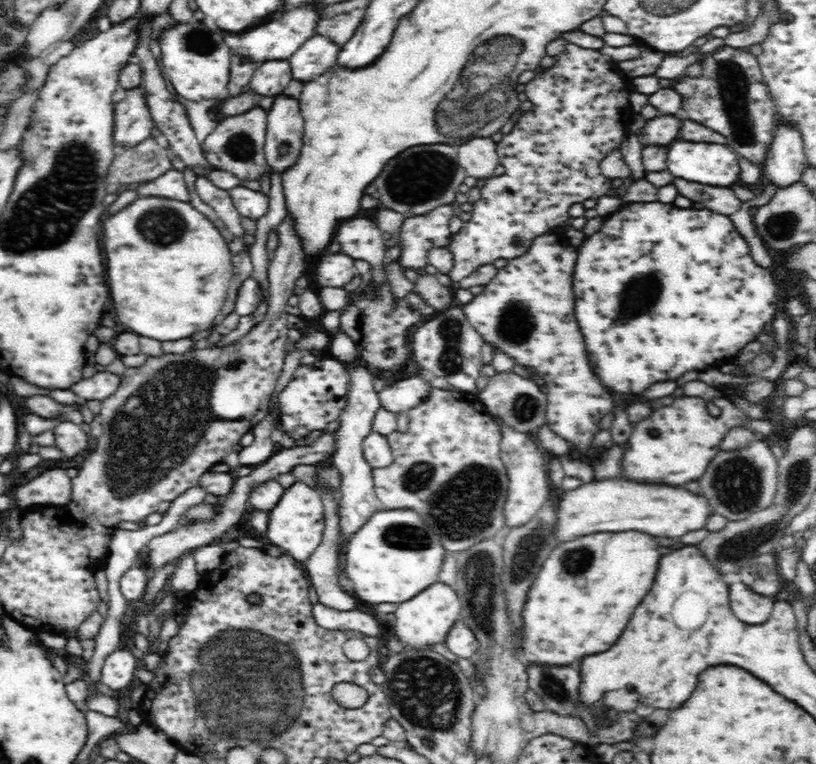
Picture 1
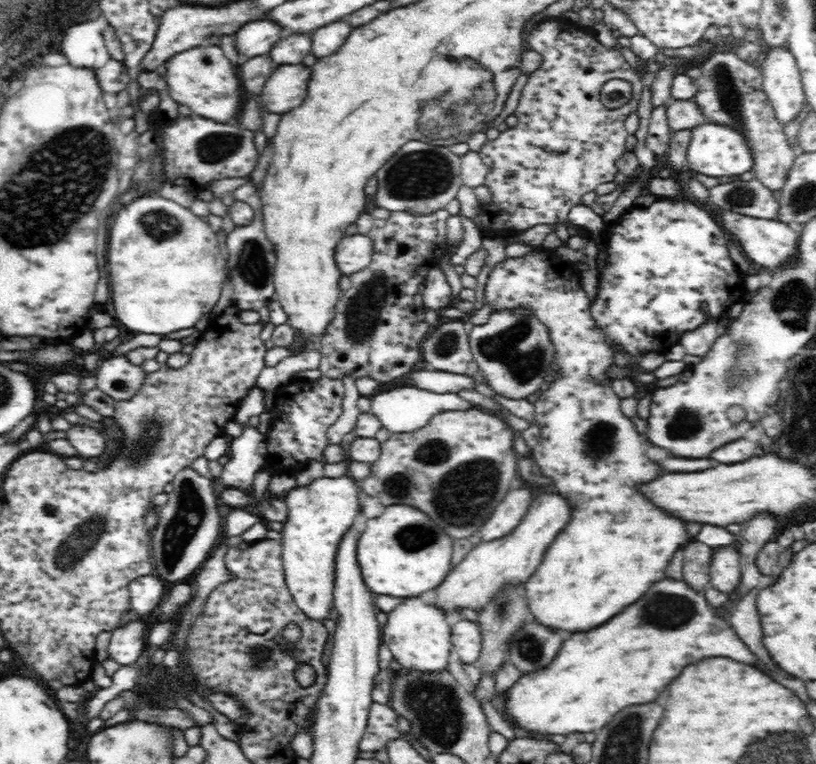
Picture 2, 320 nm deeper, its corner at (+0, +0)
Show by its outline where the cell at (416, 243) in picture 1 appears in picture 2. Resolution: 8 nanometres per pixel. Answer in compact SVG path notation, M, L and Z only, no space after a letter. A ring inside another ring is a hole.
M446 209L426 215L394 211L390 212L383 227L374 225L370 228L367 235L374 242L372 261L368 267L352 275L351 288L341 292L334 318L318 340L322 376L332 380L344 380L350 376L355 382L368 377L378 383L388 383L402 374L412 373L422 356L421 344L430 332L425 323L423 304L418 304L418 292L422 292L427 273L438 264L440 254L446 249L446 220L450 215Z

